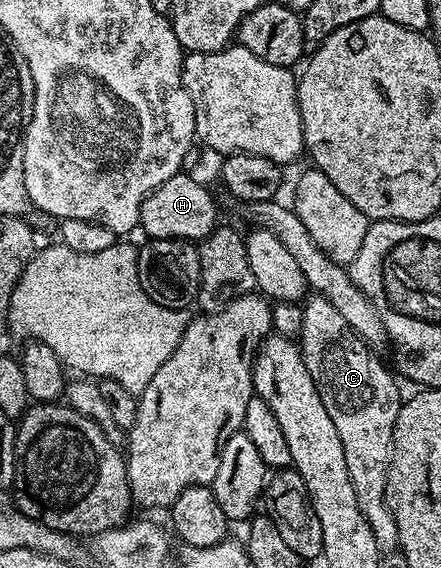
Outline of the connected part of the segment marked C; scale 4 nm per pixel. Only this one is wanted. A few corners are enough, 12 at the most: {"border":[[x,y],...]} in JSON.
{"border":[[315,293],[298,346],[342,437],[381,549],[402,394],[354,328]]}

